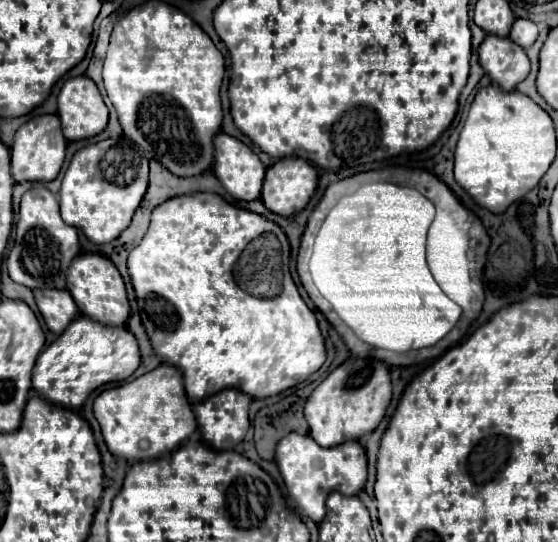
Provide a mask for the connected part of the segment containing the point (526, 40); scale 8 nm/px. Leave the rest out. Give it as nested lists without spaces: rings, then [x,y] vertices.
[[[517,19],[513,23],[513,27],[511,27],[511,33],[509,33],[509,37],[515,43],[519,43],[523,49],[531,47],[535,43],[537,35],[539,35],[539,29],[537,29],[537,25],[531,19]]]

